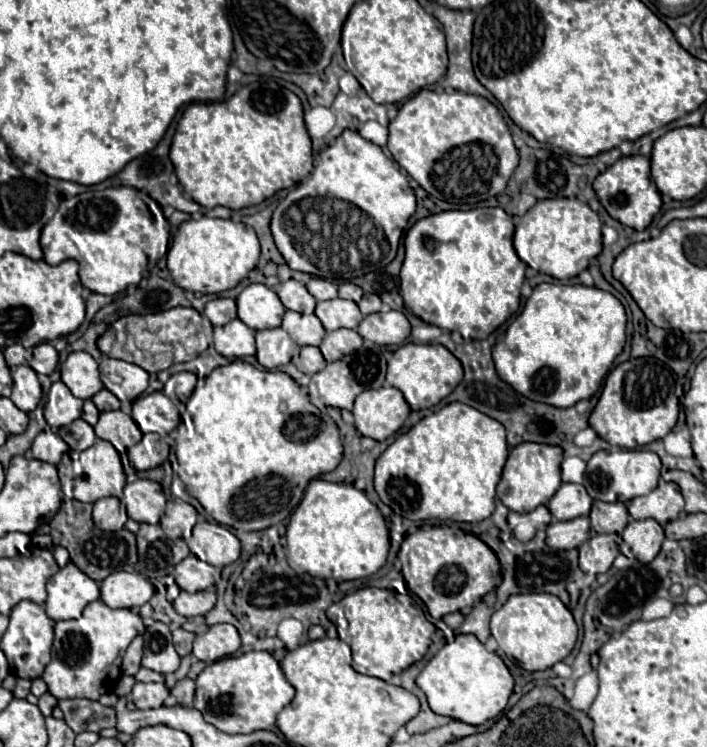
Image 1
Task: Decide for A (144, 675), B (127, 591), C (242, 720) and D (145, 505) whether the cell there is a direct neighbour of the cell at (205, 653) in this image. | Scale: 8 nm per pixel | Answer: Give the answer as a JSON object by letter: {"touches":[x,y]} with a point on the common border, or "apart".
{"A":"apart","B":"apart","C":{"touches":[221,658]},"D":"apart"}

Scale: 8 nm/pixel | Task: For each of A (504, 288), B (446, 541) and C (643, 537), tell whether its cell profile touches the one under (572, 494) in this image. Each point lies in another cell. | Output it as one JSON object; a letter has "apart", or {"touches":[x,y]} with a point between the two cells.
{"A":"apart","B":"apart","C":"apart"}

